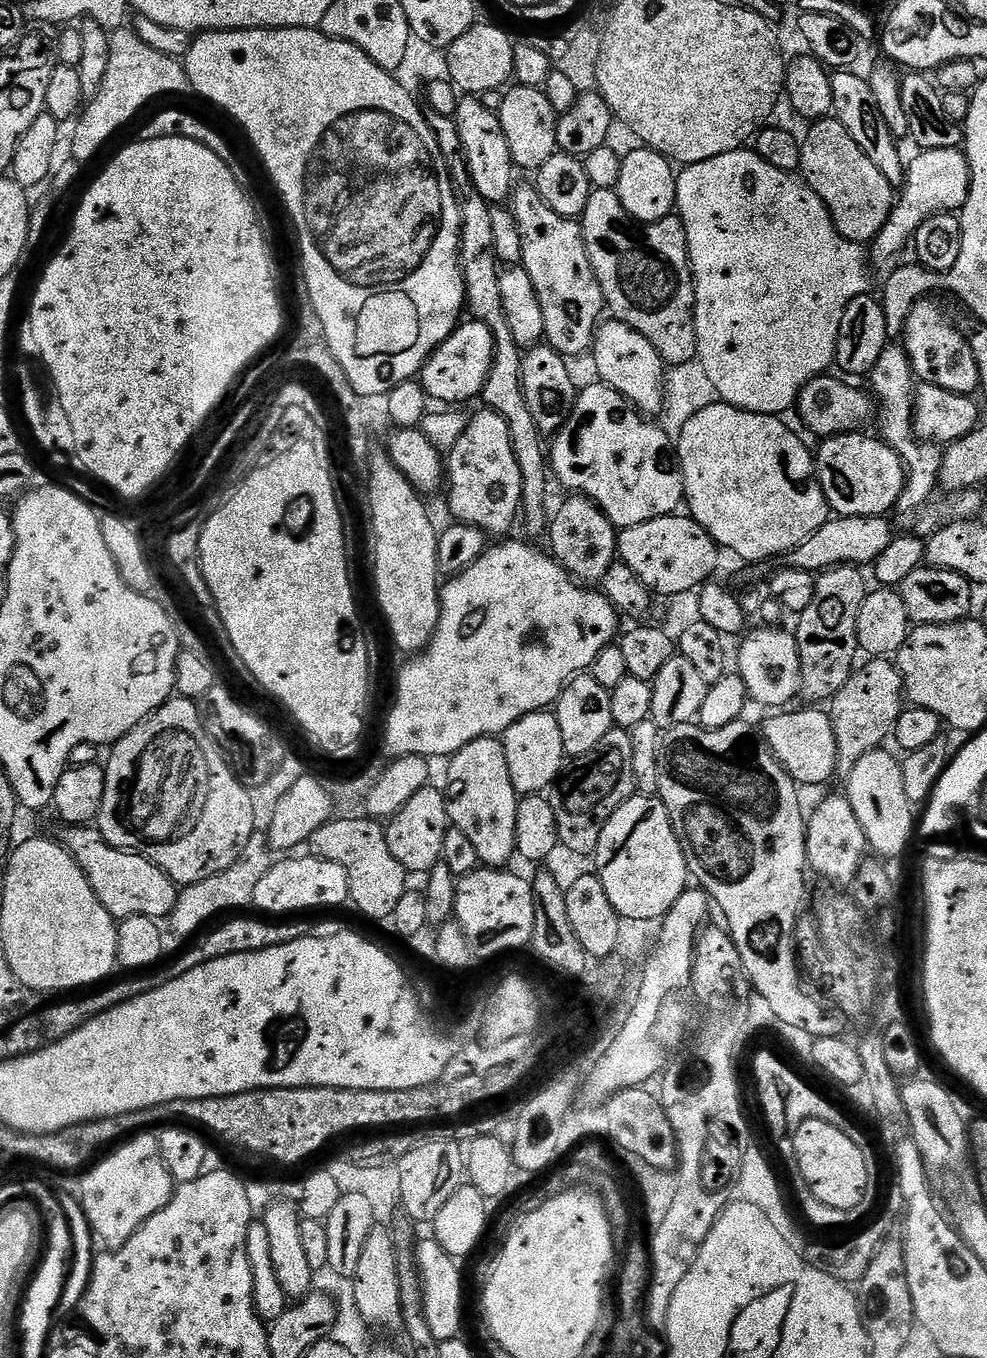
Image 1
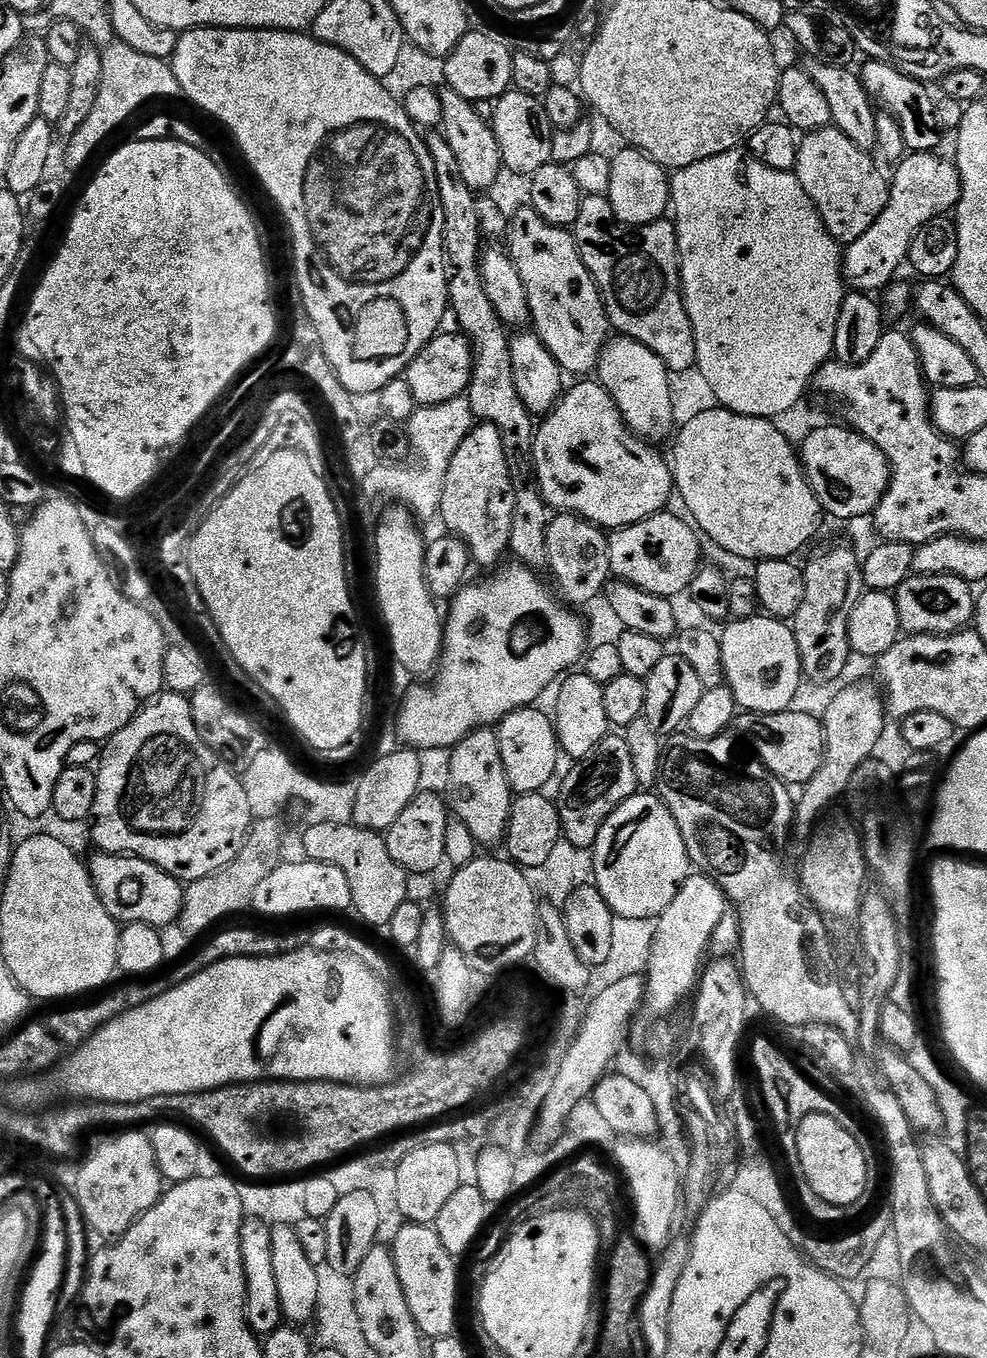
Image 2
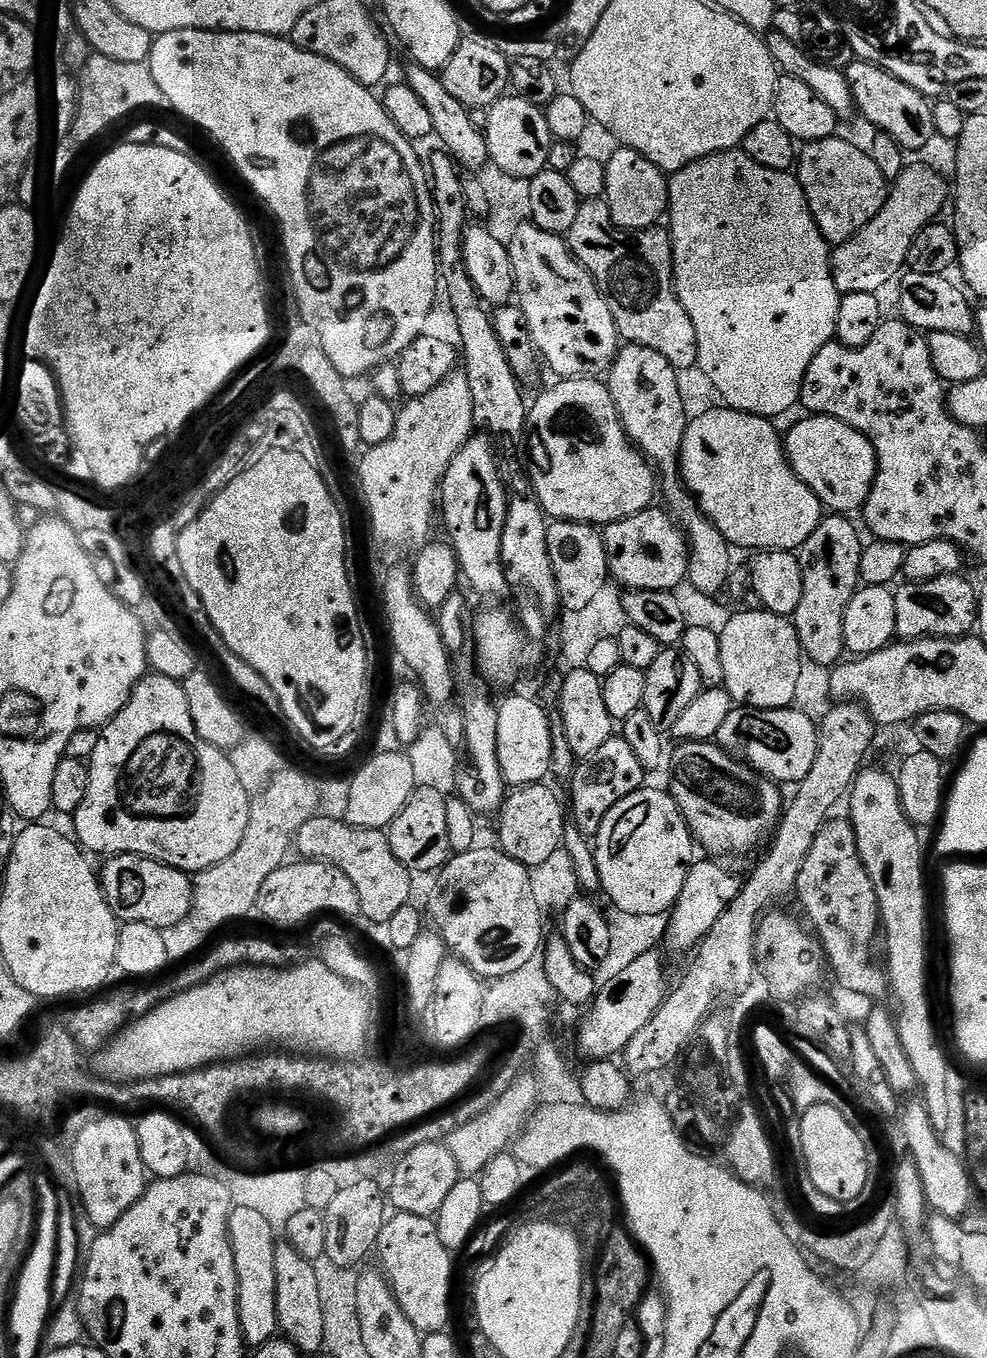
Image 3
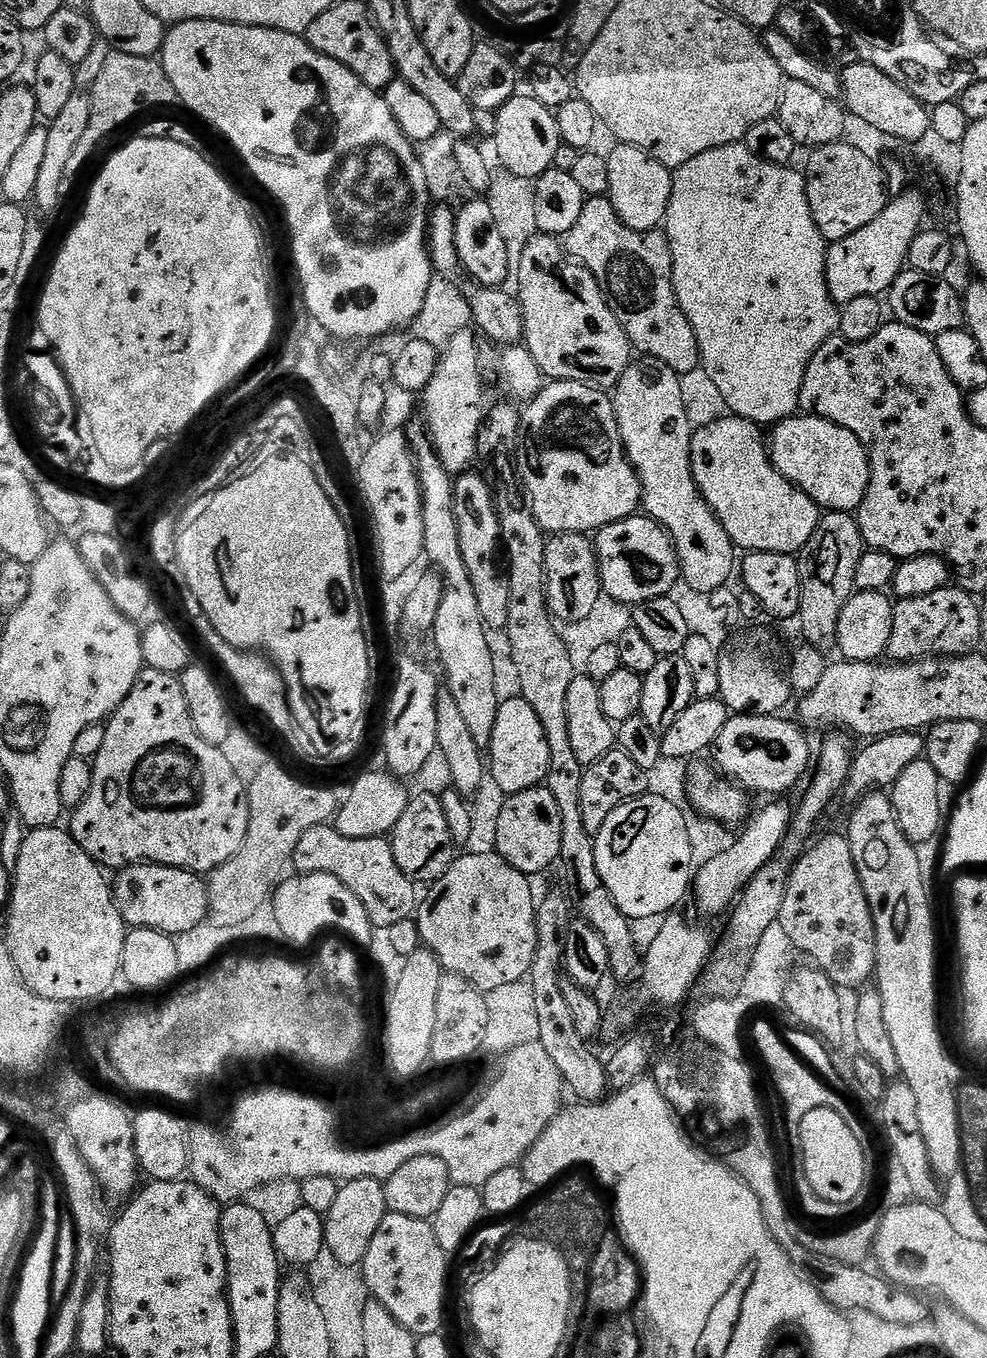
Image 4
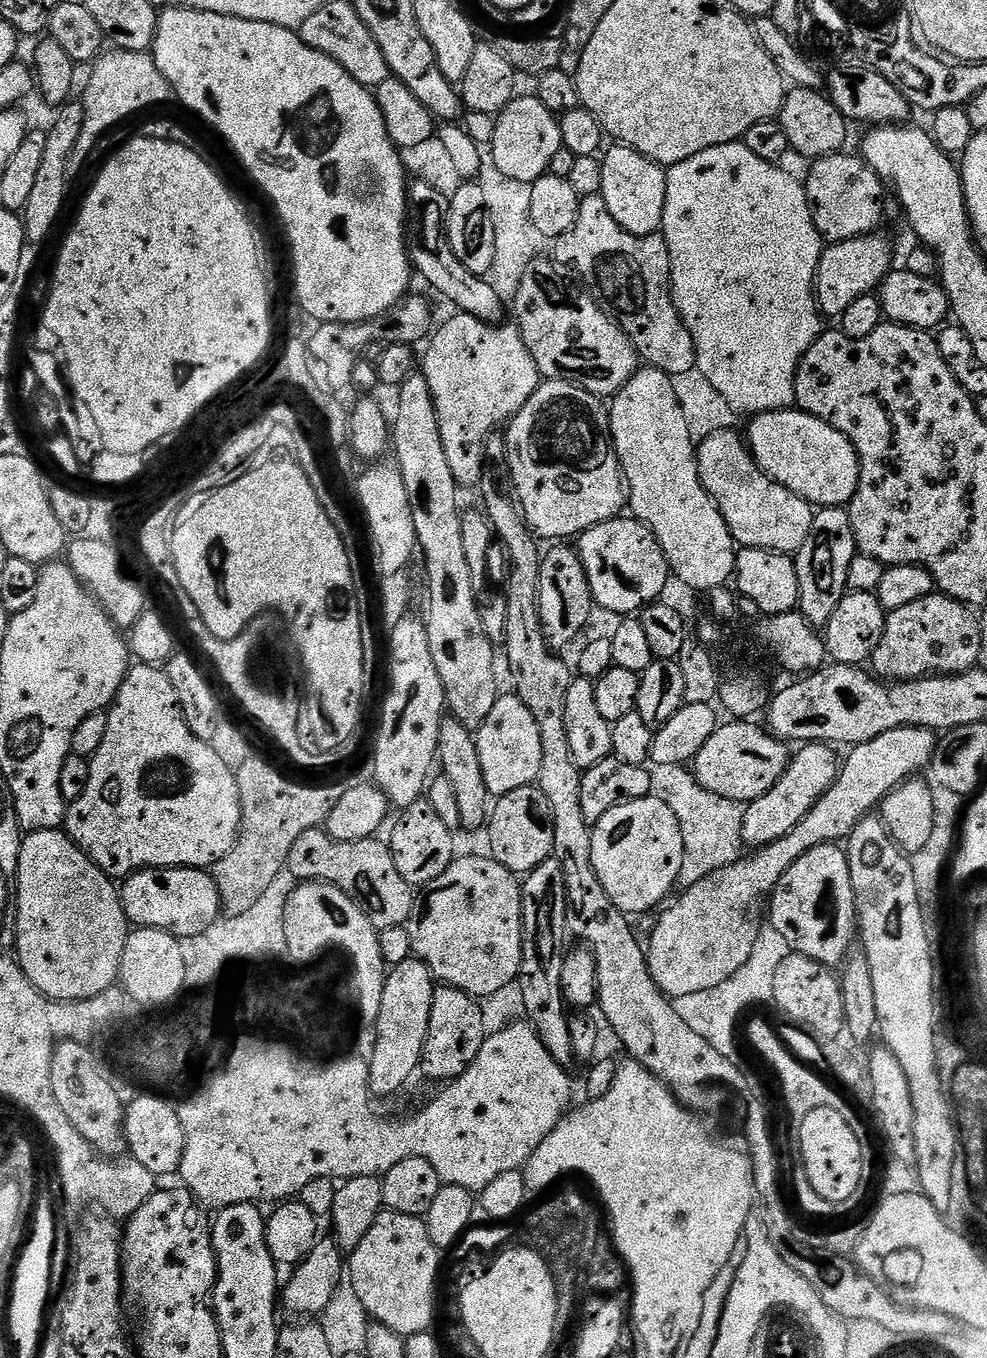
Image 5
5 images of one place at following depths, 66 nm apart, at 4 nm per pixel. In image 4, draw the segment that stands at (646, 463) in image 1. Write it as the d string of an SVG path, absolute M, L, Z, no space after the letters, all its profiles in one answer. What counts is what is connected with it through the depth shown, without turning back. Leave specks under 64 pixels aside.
M573 380L545 383L539 394L527 401L526 407L520 413L518 448L518 476L522 481L531 514L545 533L592 534L605 528L607 524L637 515L642 504L640 479L632 468L628 455L624 453L624 444L620 441L616 421L616 405L607 391Z

